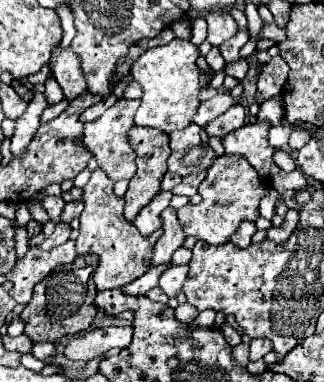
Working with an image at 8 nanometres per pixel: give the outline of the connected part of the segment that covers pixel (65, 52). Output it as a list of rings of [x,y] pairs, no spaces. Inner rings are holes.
[[[52,48],[52,58],[50,58],[50,68],[52,76],[58,80],[58,84],[64,90],[64,96],[68,100],[80,96],[86,90],[84,82],[84,72],[80,68],[80,58],[72,52],[72,48]]]

